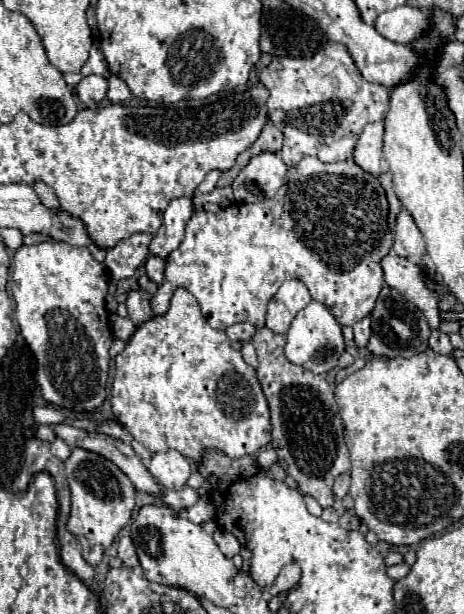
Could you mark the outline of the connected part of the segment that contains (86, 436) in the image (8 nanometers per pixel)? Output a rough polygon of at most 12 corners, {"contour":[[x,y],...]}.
{"contour":[[69,424],[53,430],[69,446],[115,462],[143,494],[163,486],[123,440]]}

